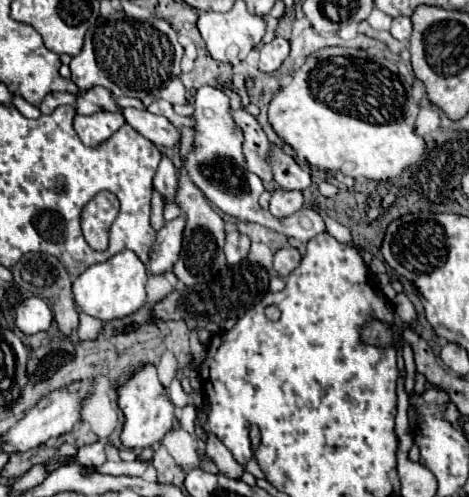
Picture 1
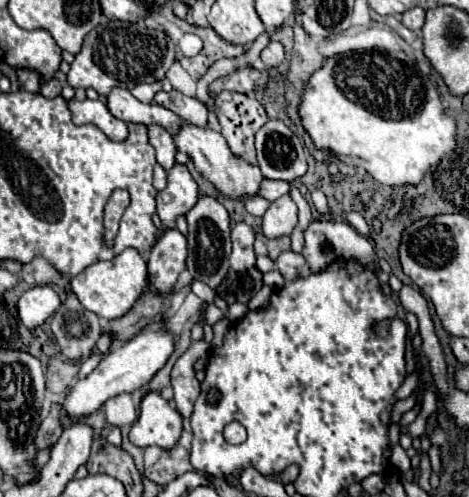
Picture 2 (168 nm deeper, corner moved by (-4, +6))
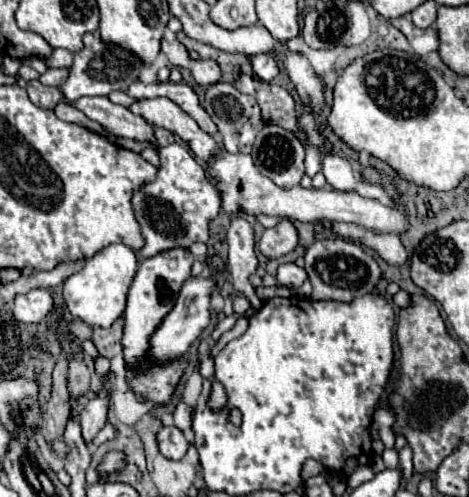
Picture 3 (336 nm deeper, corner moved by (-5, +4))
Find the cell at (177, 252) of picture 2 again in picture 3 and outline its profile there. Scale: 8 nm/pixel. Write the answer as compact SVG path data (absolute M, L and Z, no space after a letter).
M173 248L159 252L153 258L145 258L137 274L133 278L133 284L127 294L127 308L125 308L125 326L123 326L123 356L125 356L125 380L131 388L133 394L137 394L143 402L153 402L153 404L167 404L187 368L187 358L181 356L177 360L169 360L165 364L155 364L149 358L149 340L153 332L161 326L163 318L171 312L171 308L177 302L179 290L183 282L191 276L191 266L193 266L193 256L185 248Z

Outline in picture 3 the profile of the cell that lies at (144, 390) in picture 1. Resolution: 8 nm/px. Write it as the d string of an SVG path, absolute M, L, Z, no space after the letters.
M163 426L157 434L159 450L169 460L181 460L189 448L189 442L183 438L183 432L175 426Z

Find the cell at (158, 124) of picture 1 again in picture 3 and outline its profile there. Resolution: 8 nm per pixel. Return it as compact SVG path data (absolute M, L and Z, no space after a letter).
M223 152L213 164L209 164L209 174L217 180L221 192L223 192L222 208L225 214L235 214L239 208L243 208L247 214L267 214L267 216L279 216L287 220L299 220L299 222L347 222L357 224L365 230L371 230L375 234L397 234L409 230L409 220L401 210L387 208L377 200L369 200L359 196L357 192L335 192L335 190L317 190L317 188L301 188L293 186L289 190L279 188L275 182L271 182L267 176L259 174L255 170L255 164L249 154L229 154Z

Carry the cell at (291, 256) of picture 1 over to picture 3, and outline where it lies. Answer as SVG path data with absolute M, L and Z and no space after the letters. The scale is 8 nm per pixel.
M283 264L283 266L279 266L277 280L279 280L279 284L295 290L307 280L307 272L303 268L299 268L297 264Z

